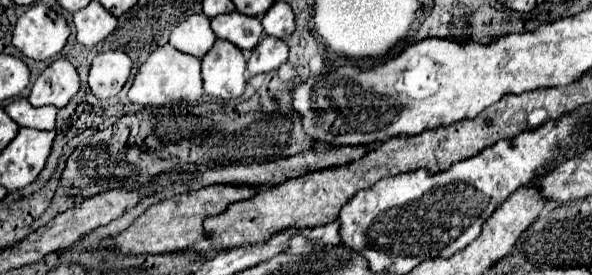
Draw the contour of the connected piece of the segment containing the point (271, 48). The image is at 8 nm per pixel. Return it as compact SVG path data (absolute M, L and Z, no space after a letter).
M264 36L262 42L252 50L248 58L248 72L262 74L276 70L282 62L288 60L288 46L284 40L274 38L274 36Z

